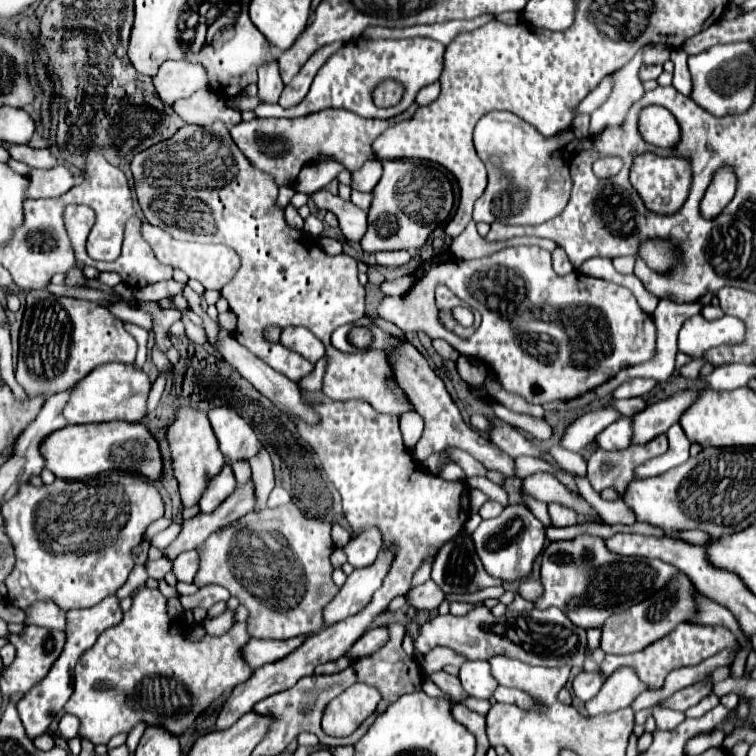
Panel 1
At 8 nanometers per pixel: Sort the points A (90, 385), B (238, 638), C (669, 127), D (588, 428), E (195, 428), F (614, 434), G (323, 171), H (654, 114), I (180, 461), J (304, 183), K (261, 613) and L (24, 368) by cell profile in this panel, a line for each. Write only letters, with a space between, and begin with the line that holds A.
A
B
C H
D
E I
F
G J
K
L

